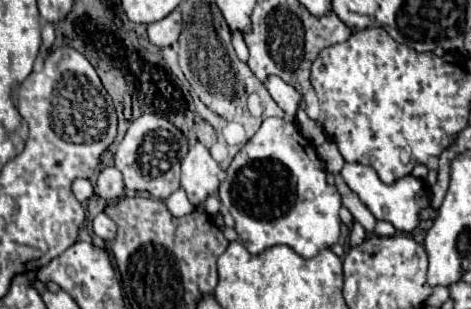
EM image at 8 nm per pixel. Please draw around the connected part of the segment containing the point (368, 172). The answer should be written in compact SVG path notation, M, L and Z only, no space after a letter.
M345 163L341 169L341 177L349 185L353 193L361 199L361 203L375 215L379 221L389 221L397 231L409 233L419 223L419 211L429 205L429 189L421 179L415 179L413 175L407 175L391 185L385 185L373 167L363 163Z

